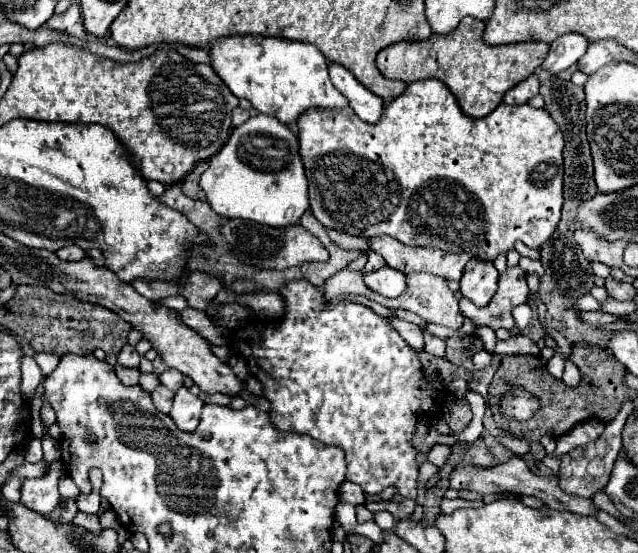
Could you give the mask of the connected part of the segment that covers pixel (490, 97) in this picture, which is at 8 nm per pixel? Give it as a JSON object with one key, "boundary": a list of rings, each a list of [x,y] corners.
{"boundary":[[[465,17],[449,35],[431,35],[419,43],[395,43],[377,55],[377,69],[387,79],[401,79],[413,83],[419,79],[435,77],[443,81],[457,97],[461,109],[469,117],[485,117],[499,107],[503,95],[525,81],[543,63],[547,43],[513,43],[513,45],[487,45],[483,41],[485,23]]]}

